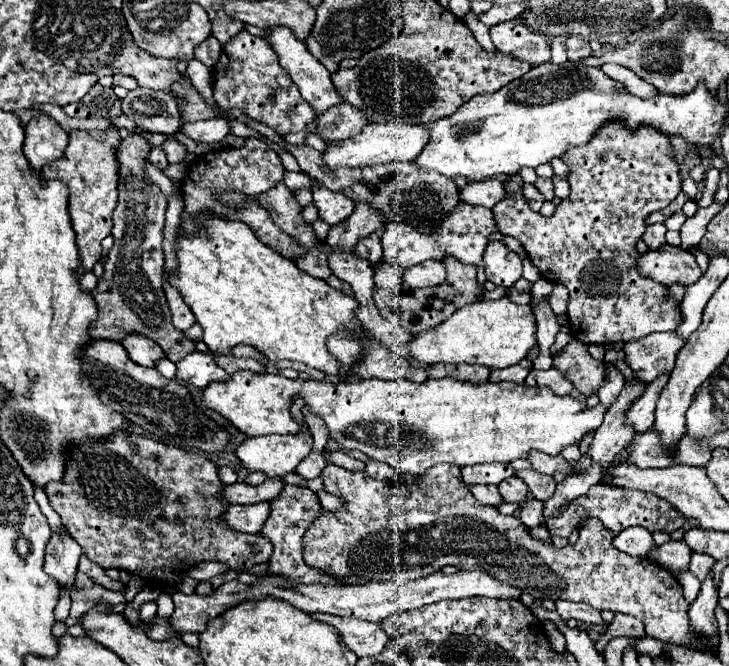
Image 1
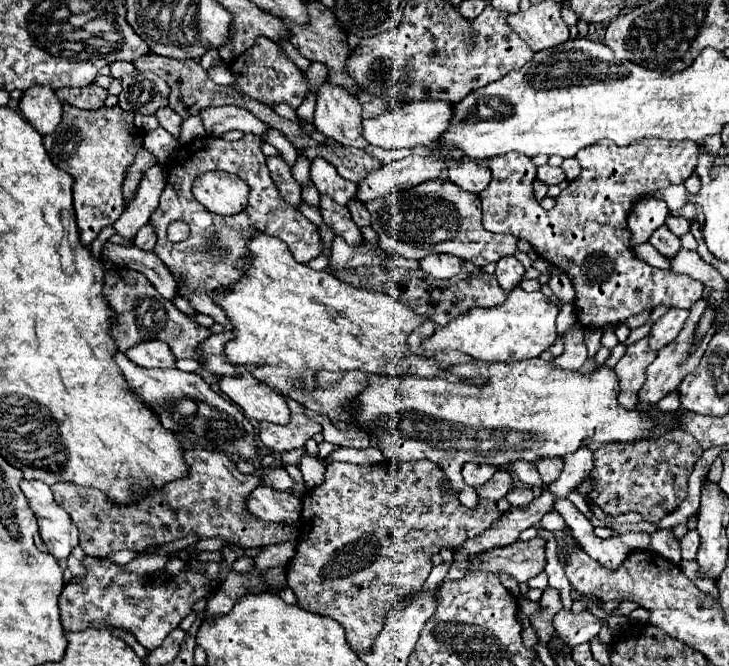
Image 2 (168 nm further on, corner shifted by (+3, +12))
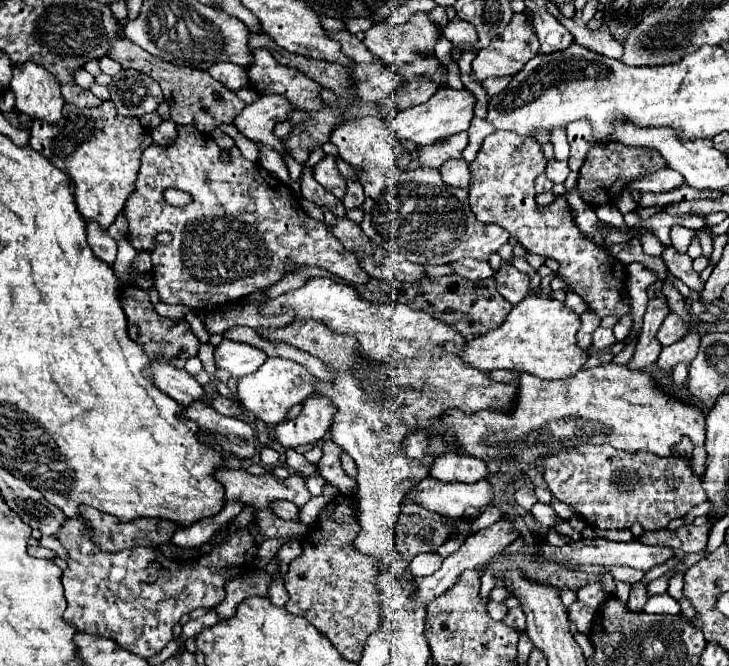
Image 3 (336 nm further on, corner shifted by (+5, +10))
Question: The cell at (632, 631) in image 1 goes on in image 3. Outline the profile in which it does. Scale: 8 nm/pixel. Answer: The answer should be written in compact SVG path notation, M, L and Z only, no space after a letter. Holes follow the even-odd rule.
M667 592L651 596L643 608L647 614L681 614L681 606L677 600L673 600Z

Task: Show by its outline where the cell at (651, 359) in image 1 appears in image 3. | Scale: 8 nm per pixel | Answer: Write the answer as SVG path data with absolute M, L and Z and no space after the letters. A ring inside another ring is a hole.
M669 314L657 334L657 340L661 342L661 346L671 346L675 340L681 340L685 334L689 332L687 322L683 322L677 314Z

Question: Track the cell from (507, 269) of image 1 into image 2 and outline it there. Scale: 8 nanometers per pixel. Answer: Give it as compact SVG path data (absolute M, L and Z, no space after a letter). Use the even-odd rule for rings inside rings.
M505 256L497 262L497 270L495 270L495 276L497 276L497 282L503 290L513 290L521 278L523 278L523 264L515 258L515 256Z

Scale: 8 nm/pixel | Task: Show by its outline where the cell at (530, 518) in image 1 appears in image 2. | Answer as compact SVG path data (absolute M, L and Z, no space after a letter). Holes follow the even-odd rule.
M517 486L505 498L509 500L511 506L527 506L533 500L533 492L529 486Z

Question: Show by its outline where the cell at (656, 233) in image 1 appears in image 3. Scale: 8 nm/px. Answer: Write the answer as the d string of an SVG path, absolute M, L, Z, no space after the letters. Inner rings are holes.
M669 246L663 250L663 260L665 260L669 272L673 276L677 276L683 284L687 284L695 292L703 290L703 282L701 282L699 274L691 268L691 258L687 254L679 254Z

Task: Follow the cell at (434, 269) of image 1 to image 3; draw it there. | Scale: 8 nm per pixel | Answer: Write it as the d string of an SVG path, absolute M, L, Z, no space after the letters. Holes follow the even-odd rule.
M463 258L451 264L451 268L455 270L455 274L467 278L467 280L483 280L483 278L491 278L497 274L497 270L493 270L489 266L489 262L479 262L473 258Z

